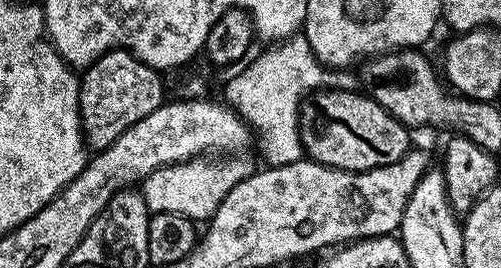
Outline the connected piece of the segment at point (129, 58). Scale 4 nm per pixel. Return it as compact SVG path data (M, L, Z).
M107 51L82 72L79 84L79 120L86 146L92 152L103 151L125 129L137 125L141 117L149 117L165 102L164 76L145 65L132 51Z

